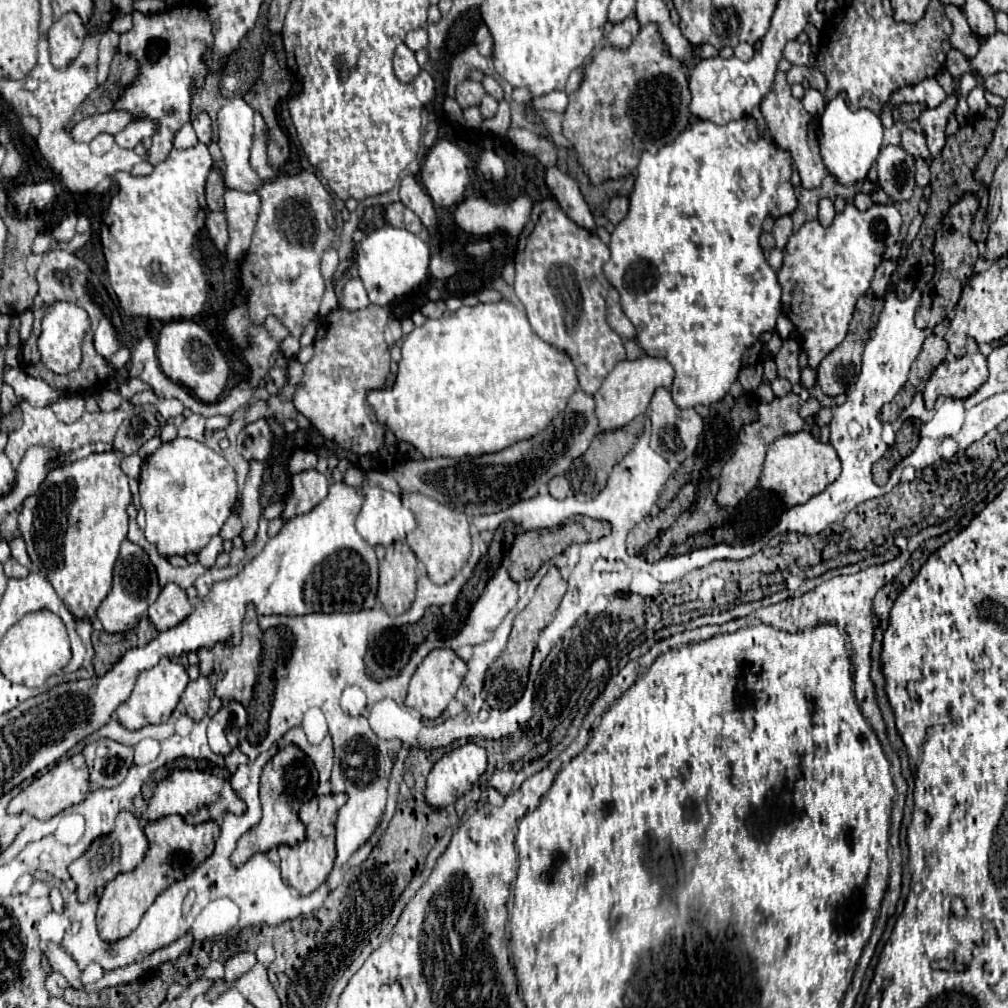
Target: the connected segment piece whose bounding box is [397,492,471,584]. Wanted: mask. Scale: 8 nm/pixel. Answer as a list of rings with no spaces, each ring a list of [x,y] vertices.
[[[419,492],[409,494],[407,502],[417,518],[417,528],[413,532],[409,532],[409,536],[405,536],[397,542],[411,546],[417,560],[425,564],[427,576],[431,582],[447,584],[455,574],[461,572],[463,564],[467,562],[467,558],[471,554],[471,536],[469,536],[467,516],[463,512],[453,512],[449,506],[445,506],[433,498],[421,496]]]

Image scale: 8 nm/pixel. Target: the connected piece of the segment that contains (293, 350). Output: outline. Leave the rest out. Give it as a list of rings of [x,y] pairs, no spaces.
[[[291,335],[287,336],[287,338],[280,343],[280,350],[286,358],[297,355],[300,348],[301,344],[299,338],[295,338]]]

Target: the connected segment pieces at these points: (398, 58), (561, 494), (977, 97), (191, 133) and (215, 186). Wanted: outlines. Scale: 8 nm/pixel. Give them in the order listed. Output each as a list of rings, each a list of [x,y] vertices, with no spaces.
[[[399,44],[395,50],[395,74],[401,82],[409,82],[413,80],[413,76],[417,76],[417,72],[421,70],[417,60],[415,60],[415,52],[409,50],[405,44]]]
[[[553,476],[549,480],[549,494],[555,498],[565,498],[571,492],[569,488],[569,480],[565,476]]]
[[[973,88],[967,96],[967,104],[971,104],[971,114],[973,116],[983,116],[985,108],[987,108],[987,100],[983,96],[983,88]]]
[[[185,124],[177,134],[175,134],[175,142],[173,146],[175,148],[191,148],[197,144],[197,136],[195,136],[195,130],[191,124]]]
[[[213,168],[209,178],[207,178],[207,186],[205,186],[205,196],[207,196],[209,210],[215,210],[215,212],[225,210],[223,192],[225,192],[225,182],[223,182],[221,174],[217,172],[217,168]]]

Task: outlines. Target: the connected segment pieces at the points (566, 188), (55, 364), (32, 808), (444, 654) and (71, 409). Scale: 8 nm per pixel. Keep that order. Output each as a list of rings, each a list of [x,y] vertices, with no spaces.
[[[547,168],[545,182],[551,190],[551,194],[557,198],[559,206],[565,210],[565,214],[577,224],[591,232],[595,232],[595,222],[591,216],[591,210],[587,202],[581,198],[581,190],[573,178],[563,174],[559,168]]]
[[[55,300],[49,308],[45,308],[45,314],[41,320],[41,334],[37,338],[41,362],[57,374],[69,374],[69,372],[77,370],[81,364],[81,342],[90,329],[91,318],[81,306],[77,306],[73,302]]]
[[[75,754],[71,758],[61,760],[59,764],[55,764],[49,772],[45,772],[43,776],[37,776],[27,788],[23,788],[11,802],[7,812],[9,814],[19,814],[19,812],[29,812],[31,816],[39,818],[39,820],[49,820],[53,816],[57,816],[61,810],[75,806],[79,802],[85,800],[89,792],[89,770],[85,764],[83,754]]]
[[[437,648],[433,652],[429,652],[427,658],[419,664],[419,668],[415,670],[415,674],[411,678],[405,706],[415,708],[417,712],[421,712],[423,718],[439,718],[443,714],[443,710],[447,708],[449,700],[455,696],[457,688],[461,686],[465,672],[467,672],[465,662],[453,650]]]
[[[67,396],[65,400],[53,404],[51,408],[63,422],[73,422],[85,412],[85,402],[81,396]]]

